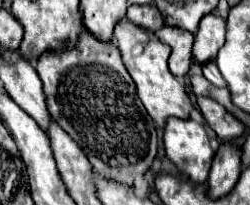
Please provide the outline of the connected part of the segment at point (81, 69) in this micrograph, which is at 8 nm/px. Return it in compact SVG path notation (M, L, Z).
M87 30L81 32L79 42L73 50L63 50L57 54L43 54L37 62L37 74L43 82L43 92L47 98L47 108L53 120L81 146L89 158L93 170L111 182L133 186L135 176L145 174L151 168L151 162L157 154L157 134L151 116L141 104L135 82L129 76L121 52L113 42L99 42Z

